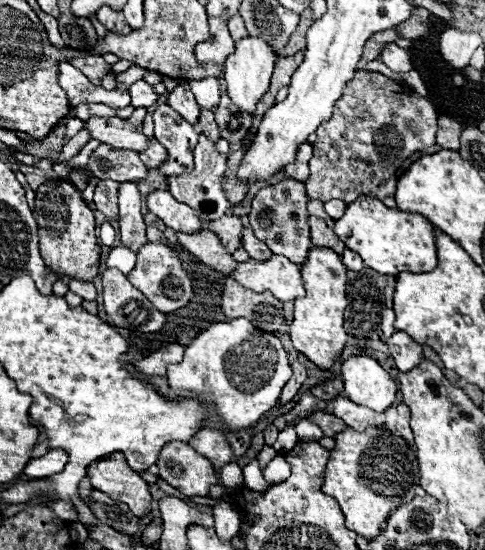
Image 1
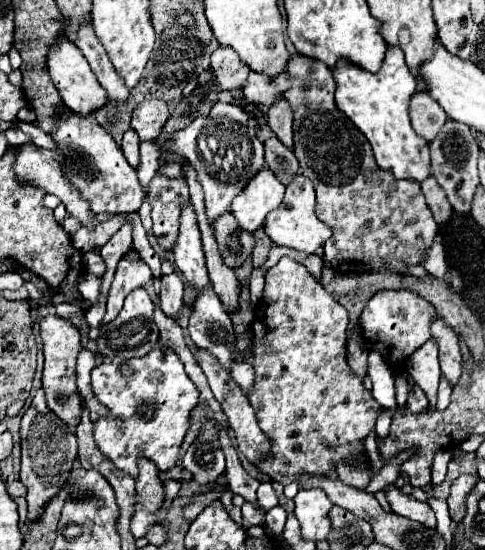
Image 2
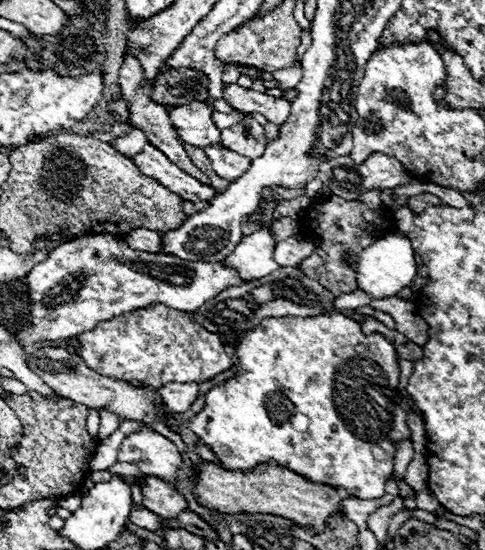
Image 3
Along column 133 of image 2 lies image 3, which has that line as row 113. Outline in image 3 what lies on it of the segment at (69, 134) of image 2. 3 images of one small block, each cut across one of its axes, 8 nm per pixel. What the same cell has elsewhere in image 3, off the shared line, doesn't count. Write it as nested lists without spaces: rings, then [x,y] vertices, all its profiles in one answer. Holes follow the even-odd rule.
[[[194,100],[184,106],[166,106],[168,118],[180,140],[198,148],[220,144],[220,130],[212,122],[212,108]]]

